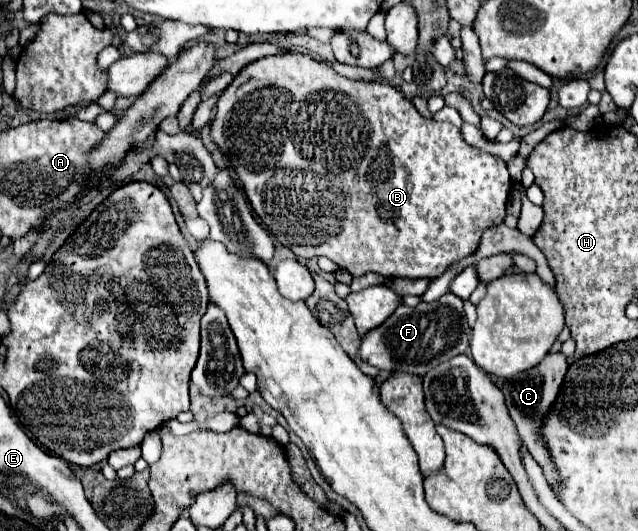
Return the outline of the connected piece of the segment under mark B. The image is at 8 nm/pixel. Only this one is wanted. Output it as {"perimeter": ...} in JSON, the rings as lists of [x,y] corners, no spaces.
{"perimeter":[[[284,51],[282,55],[270,55],[256,59],[248,63],[234,81],[222,91],[216,103],[216,117],[210,123],[210,139],[212,143],[226,155],[232,169],[236,171],[242,189],[254,209],[254,213],[260,217],[260,221],[266,225],[266,229],[294,255],[312,259],[326,255],[332,259],[338,267],[352,273],[352,277],[360,277],[368,271],[380,273],[384,277],[428,277],[434,279],[446,271],[448,265],[454,261],[470,255],[476,251],[480,235],[486,227],[498,225],[506,217],[506,201],[512,187],[510,173],[506,169],[506,163],[498,157],[492,157],[472,145],[468,145],[460,133],[458,127],[452,123],[438,123],[424,119],[412,101],[404,97],[404,93],[388,83],[378,81],[352,81],[342,75],[338,75],[328,63],[322,63],[314,59],[308,53],[300,51]]]}

